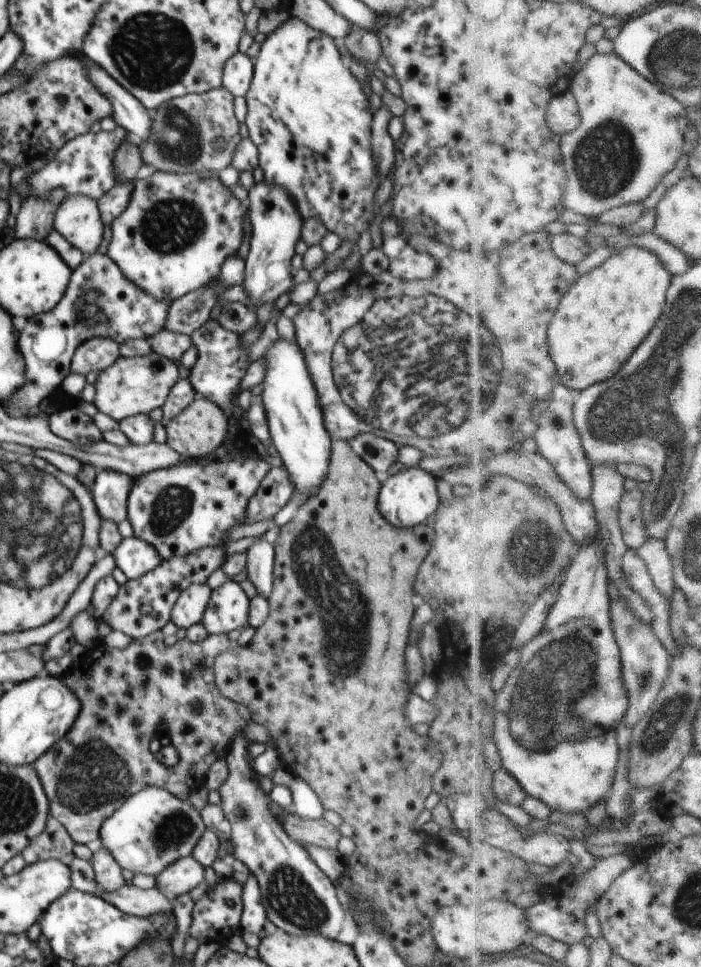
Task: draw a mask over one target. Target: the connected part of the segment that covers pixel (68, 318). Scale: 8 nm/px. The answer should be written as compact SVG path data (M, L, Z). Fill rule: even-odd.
M94 253L74 268L66 294L54 310L32 316L20 332L18 346L26 360L26 386L18 392L20 400L12 400L6 410L10 416L26 416L44 399L56 395L61 382L70 374L76 349L96 336L112 338L119 345L126 340L146 339L164 329L170 303L162 302L130 282L122 269L108 256Z

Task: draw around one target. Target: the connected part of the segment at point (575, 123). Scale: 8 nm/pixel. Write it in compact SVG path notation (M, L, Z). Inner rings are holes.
M572 89L552 100L549 108L549 125L558 135L566 136L581 127L581 105Z

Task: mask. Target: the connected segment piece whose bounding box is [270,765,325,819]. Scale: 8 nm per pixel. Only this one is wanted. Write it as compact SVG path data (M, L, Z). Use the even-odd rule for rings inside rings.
M281 765L275 769L270 778L276 785L284 783L294 792L292 813L298 814L304 819L316 819L323 816L325 808L316 793L306 784L306 781L292 776Z

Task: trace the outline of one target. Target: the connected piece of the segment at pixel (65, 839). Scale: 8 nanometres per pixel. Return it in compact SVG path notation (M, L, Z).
M52 815L46 821L46 828L40 836L36 836L21 852L28 865L36 864L41 860L69 861L73 856L74 846L72 836Z

